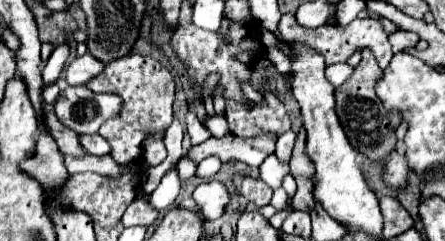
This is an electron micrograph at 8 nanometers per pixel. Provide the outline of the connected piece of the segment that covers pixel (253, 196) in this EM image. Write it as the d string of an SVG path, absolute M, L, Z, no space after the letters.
M236 176L234 184L236 184L236 190L248 202L252 202L256 208L262 208L262 206L270 204L272 188L268 184L264 184L262 180L254 180L254 178L248 178L248 176Z

